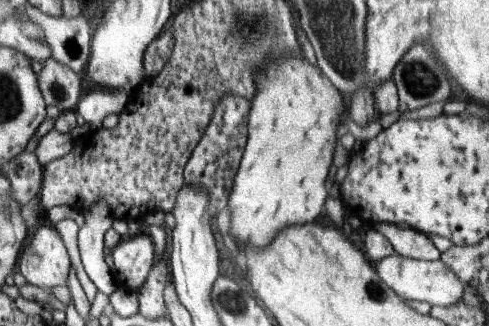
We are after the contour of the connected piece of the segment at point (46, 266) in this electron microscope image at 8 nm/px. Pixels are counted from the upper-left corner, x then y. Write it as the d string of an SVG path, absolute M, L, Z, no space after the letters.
M45 224L30 233L26 239L17 266L27 283L38 287L68 285L70 255L54 225Z

